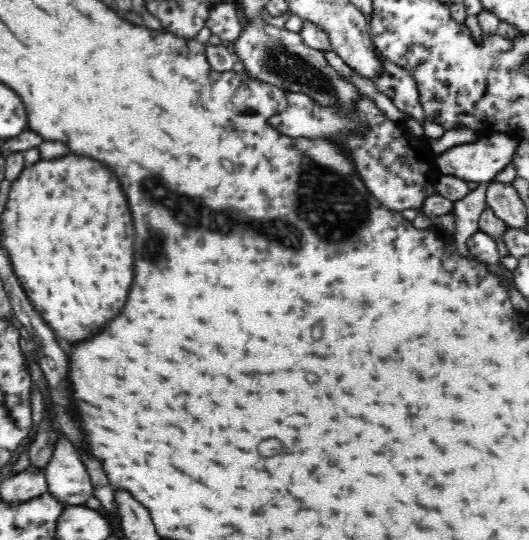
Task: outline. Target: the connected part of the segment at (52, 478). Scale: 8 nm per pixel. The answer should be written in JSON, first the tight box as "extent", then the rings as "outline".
{"extent":[44,437,93,506],"outline":[[[60,437],[54,445],[52,457],[44,468],[48,493],[57,501],[67,506],[84,506],[93,496],[87,467],[66,437]]]}

